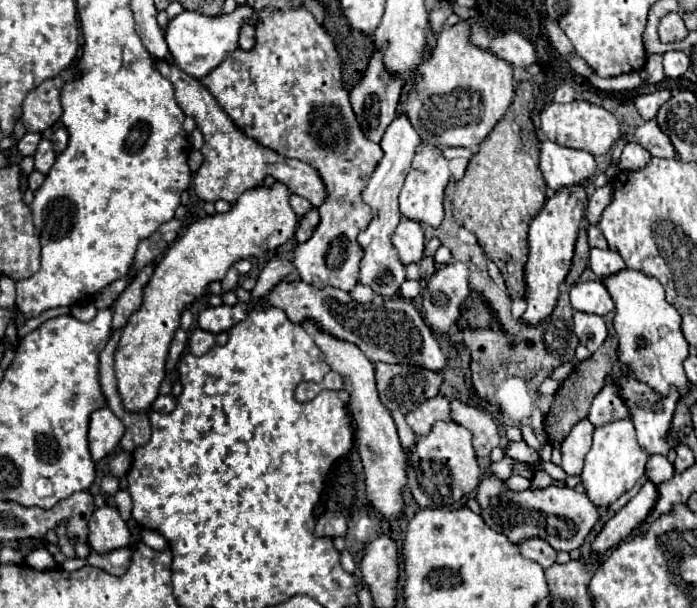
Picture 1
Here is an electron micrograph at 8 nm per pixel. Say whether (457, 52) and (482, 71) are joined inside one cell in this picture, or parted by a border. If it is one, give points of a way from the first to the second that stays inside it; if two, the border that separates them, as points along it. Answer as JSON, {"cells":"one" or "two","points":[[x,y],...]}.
{"cells":"one","points":[[477,72]]}

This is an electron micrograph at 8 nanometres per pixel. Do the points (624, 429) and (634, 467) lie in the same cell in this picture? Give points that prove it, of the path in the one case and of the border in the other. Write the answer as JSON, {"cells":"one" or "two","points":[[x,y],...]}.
{"cells":"one","points":[[625,452]]}

